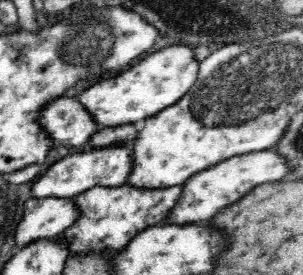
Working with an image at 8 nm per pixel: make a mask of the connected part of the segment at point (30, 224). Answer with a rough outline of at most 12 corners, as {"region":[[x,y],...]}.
{"region":[[32,195],[17,248],[62,235],[79,217],[75,197]]}

